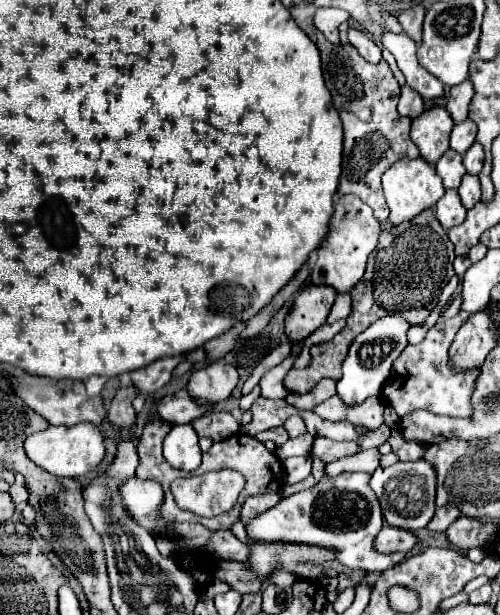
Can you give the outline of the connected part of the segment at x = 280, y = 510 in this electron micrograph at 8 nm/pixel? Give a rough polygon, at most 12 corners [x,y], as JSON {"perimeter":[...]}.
{"perimeter":[[369,473],[323,477],[245,523],[251,539],[333,547],[385,571]]}

